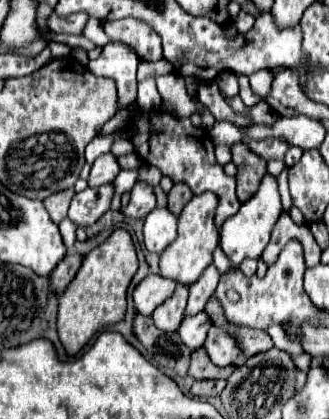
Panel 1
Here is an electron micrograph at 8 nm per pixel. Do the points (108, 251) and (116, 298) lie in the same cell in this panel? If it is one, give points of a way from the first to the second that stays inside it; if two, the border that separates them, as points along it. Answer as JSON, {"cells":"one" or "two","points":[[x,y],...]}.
{"cells":"one","points":[[107,294]]}

